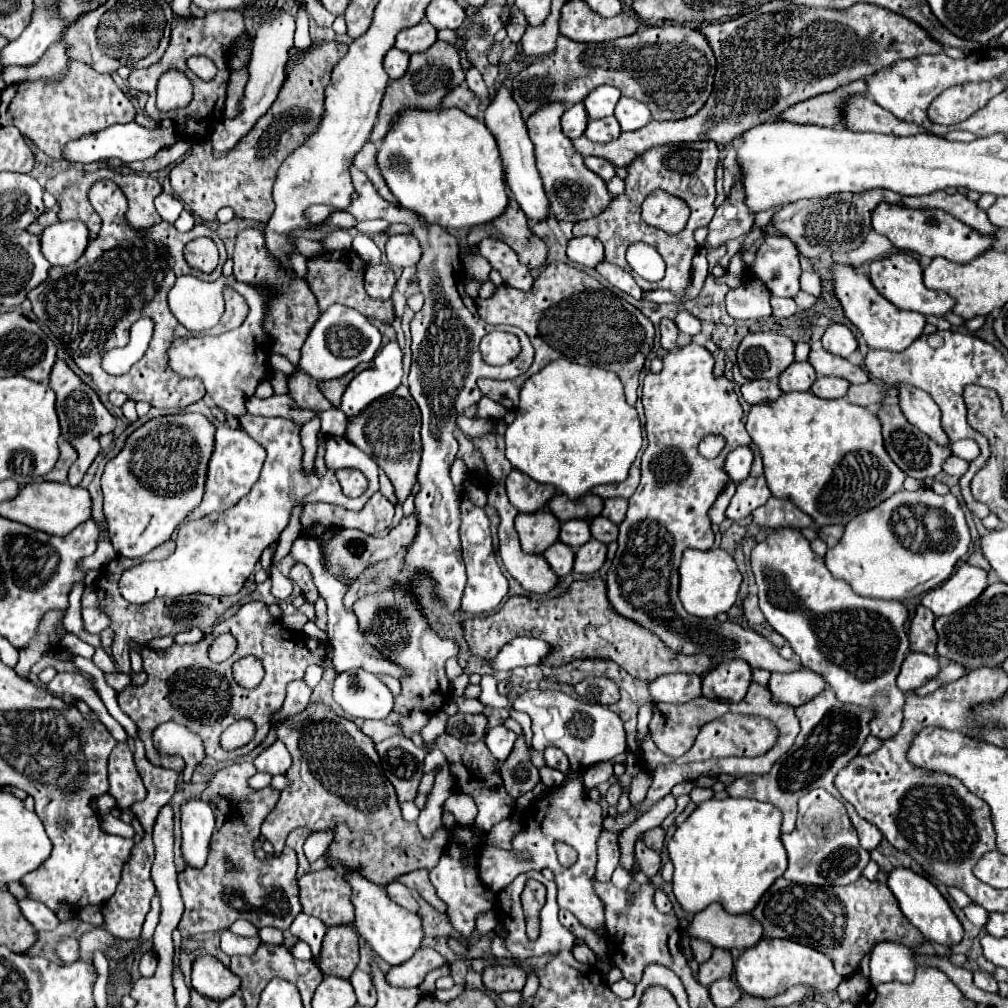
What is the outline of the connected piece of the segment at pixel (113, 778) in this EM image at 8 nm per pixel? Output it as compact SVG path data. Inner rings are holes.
M118 744L114 754L108 760L108 780L110 780L110 796L116 798L122 810L146 798L146 788L134 764L134 754L128 744Z

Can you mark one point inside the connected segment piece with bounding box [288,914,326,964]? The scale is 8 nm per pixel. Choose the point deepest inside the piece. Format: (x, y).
(311, 930)

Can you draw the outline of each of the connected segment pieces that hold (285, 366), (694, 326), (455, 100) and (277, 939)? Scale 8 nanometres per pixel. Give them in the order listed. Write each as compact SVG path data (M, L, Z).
M271 353L269 364L273 372L282 372L286 375L290 375L295 369L284 356L277 353Z
M688 310L678 312L678 316L676 316L674 322L676 322L676 326L680 328L680 332L684 332L684 334L688 334L688 336L700 334L700 320L694 318Z
M462 84L462 86L458 86L458 88L454 88L454 92L450 92L444 100L442 100L442 108L452 108L452 106L456 106L456 108L460 108L460 110L464 110L466 114L470 114L470 116L478 116L478 106L480 106L480 96L474 96L474 92L466 86L466 84Z
M262 928L258 934L260 934L262 942L268 942L268 944L282 944L284 942L284 932L276 930L276 928Z

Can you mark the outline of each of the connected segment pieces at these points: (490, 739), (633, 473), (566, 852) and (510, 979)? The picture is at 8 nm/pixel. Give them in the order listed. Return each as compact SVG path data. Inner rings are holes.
M494 726L488 730L488 736L484 738L488 750L492 752L492 756L498 760L498 762L504 762L508 758L508 754L512 752L512 746L514 746L514 740L516 740L516 734L512 730L508 730L506 726Z
M632 466L630 468L630 474L628 474L628 478L624 482L618 482L618 484L602 484L602 486L592 488L592 492L596 496L602 496L604 500L606 498L628 498L638 488L638 482L640 482L640 470L636 466Z
M558 844L556 846L556 852L558 852L558 860L560 860L560 864L562 866L572 866L574 862L576 862L576 856L574 856L574 850L570 848L570 846L566 846L566 844Z
M486 966L482 972L484 986L494 992L522 990L526 984L526 970L518 966Z

